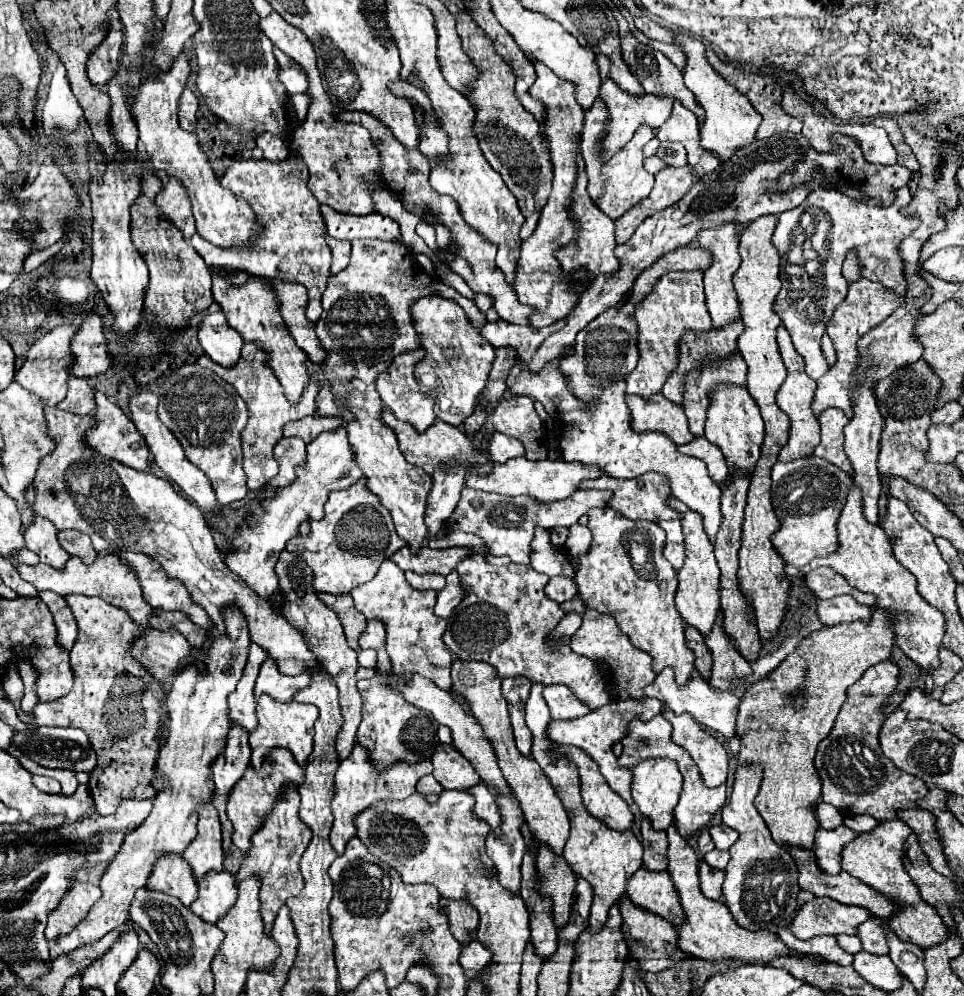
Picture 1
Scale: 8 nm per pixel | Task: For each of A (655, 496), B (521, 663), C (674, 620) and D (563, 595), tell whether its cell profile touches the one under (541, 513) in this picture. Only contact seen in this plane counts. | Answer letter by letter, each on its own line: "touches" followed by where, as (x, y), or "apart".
A: touches (598, 489)
B: touches (473, 533)
C: touches (595, 507)
D: apart

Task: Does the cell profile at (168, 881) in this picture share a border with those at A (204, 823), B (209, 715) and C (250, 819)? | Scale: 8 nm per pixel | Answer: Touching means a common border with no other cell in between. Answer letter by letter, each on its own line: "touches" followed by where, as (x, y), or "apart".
A: touches (190, 868)
B: touches (158, 860)
C: apart

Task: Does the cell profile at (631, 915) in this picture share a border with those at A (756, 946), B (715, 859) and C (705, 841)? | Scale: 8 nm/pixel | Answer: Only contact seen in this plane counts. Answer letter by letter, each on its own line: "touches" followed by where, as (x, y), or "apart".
A: touches (678, 943)
B: apart
C: apart

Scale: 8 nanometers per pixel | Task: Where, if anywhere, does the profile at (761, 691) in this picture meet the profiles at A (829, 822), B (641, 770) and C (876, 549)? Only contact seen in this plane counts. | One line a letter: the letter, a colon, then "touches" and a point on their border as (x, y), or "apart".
A: touches (816, 815)
B: apart
C: touches (893, 620)

